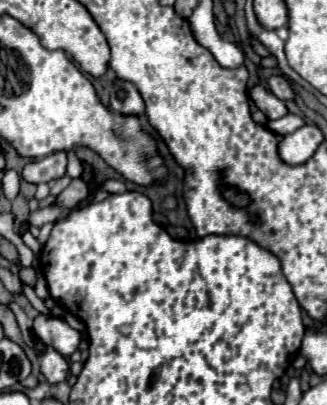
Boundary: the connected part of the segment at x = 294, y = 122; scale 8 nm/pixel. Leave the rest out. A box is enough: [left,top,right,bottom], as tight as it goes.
[267,114,305,135]

